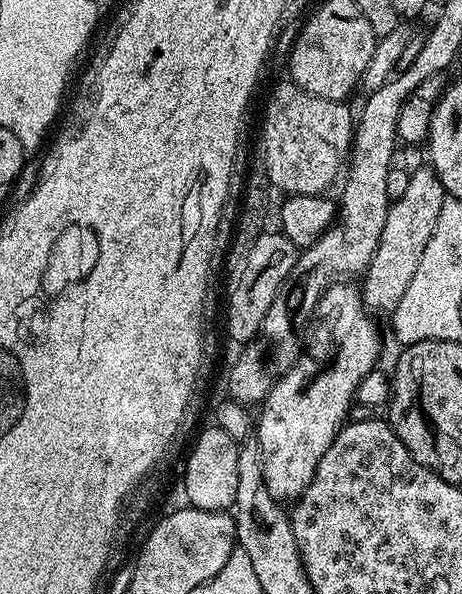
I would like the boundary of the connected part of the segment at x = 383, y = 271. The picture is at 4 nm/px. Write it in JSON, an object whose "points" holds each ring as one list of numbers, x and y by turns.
{"points":[[426,165,410,174,403,197,390,202,387,221,383,221,383,233,379,233,379,245,371,257,369,268,363,272,365,284,359,287,366,311,391,313,399,301,403,301,403,293,407,293,407,285,411,285,415,269,419,269,423,249,427,249,427,241,431,241,431,233,435,233,435,224,439,221,439,212,446,198,444,185,432,166]]}

